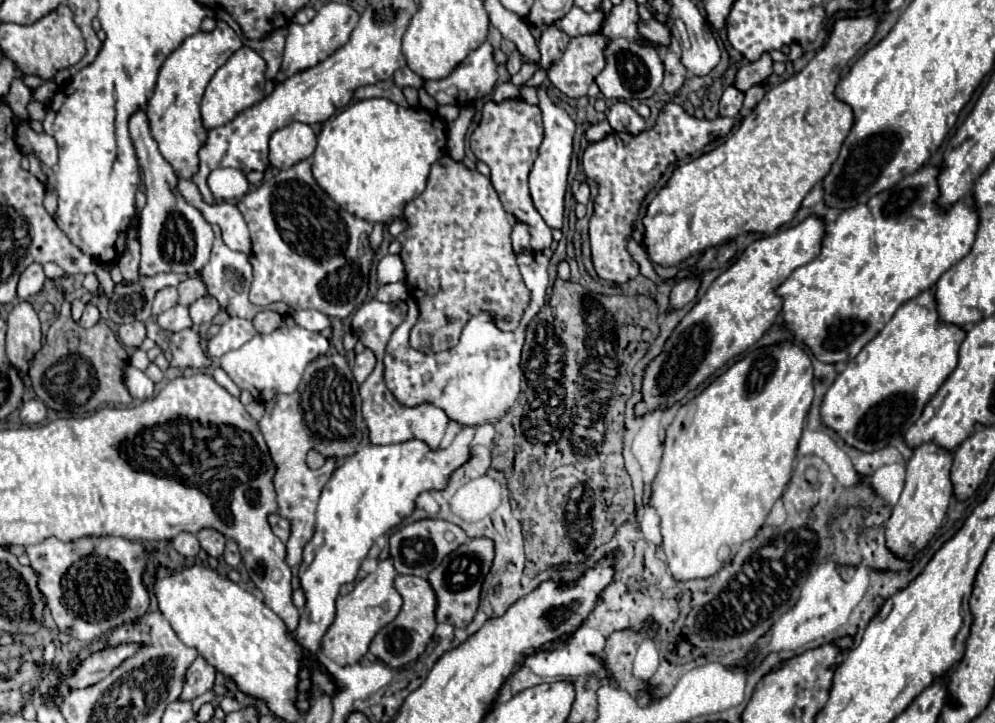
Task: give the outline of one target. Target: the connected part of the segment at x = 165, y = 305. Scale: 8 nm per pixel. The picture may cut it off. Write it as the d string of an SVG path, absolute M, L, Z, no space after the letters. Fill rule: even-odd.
M166 286L166 288L158 290L156 298L154 298L154 304L152 304L152 316L176 306L176 302L178 302L178 292L176 292L174 286Z

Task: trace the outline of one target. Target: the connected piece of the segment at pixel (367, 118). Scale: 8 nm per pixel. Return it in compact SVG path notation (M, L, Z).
M370 98L354 102L322 124L318 134L318 146L312 154L312 174L318 186L346 212L356 218L364 218L372 224L400 218L404 206L424 192L428 170L432 162L446 152L446 124L444 120L422 108L402 108L386 98Z

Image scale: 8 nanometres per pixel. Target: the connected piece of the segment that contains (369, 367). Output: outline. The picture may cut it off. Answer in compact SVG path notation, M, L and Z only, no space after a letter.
M366 348L362 354L356 354L356 362L354 362L352 372L354 372L354 378L358 384L362 384L368 378L368 374L374 370L374 364L376 364L376 358L374 358L372 350Z

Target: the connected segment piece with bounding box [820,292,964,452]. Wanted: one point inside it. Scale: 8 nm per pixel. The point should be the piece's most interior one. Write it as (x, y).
(880, 393)

